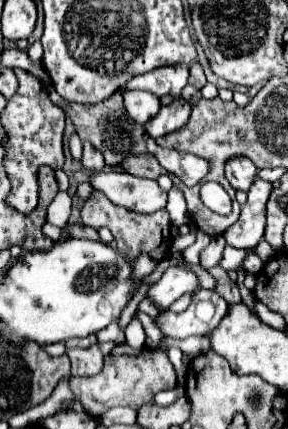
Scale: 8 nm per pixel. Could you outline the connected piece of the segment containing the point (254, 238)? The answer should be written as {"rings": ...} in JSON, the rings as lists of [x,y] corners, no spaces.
{"rings":[[[255,179],[249,189],[249,199],[241,207],[241,217],[235,225],[225,231],[227,245],[235,249],[255,247],[265,233],[265,203],[271,193],[271,183]]]}

